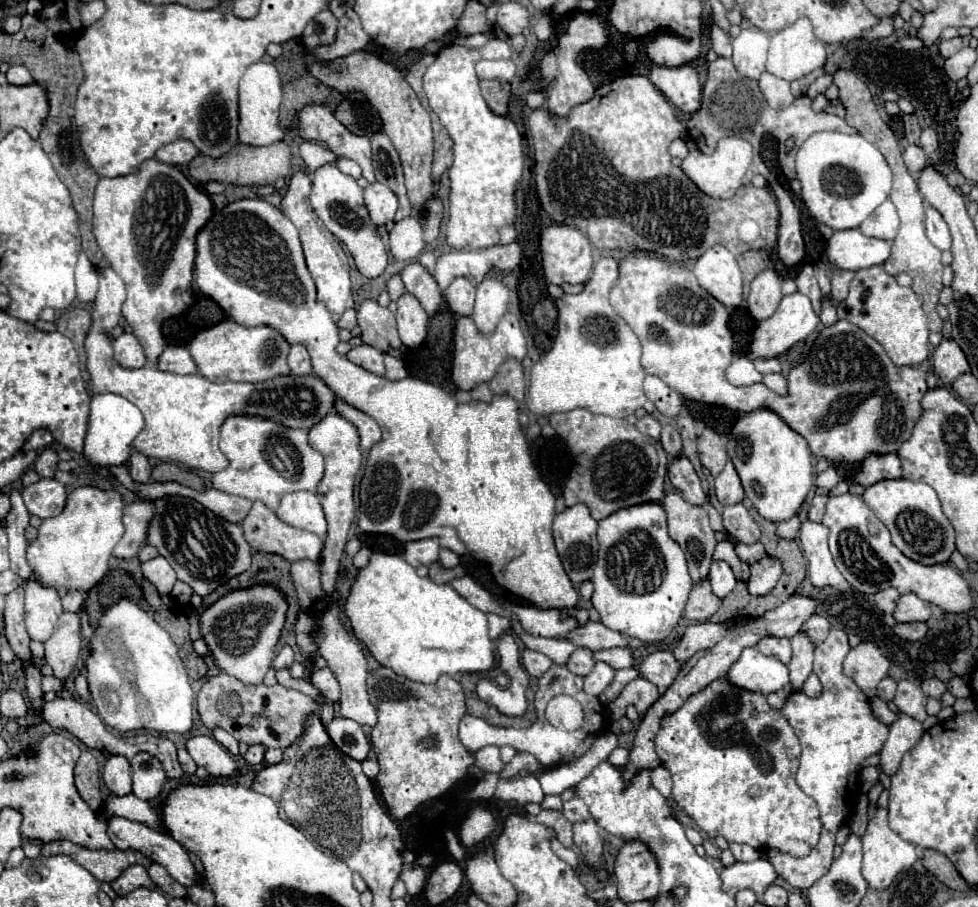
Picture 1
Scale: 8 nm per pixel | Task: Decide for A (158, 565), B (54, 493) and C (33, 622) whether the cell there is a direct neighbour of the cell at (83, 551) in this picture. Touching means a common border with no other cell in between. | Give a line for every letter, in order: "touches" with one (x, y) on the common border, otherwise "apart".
A: apart
B: touches (61, 511)
C: touches (45, 585)

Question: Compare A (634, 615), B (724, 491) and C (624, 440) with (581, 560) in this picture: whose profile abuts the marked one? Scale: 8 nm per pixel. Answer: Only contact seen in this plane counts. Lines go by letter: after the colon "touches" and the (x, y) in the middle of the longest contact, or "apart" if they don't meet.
A: touches (597, 551)
B: apart
C: touches (587, 506)

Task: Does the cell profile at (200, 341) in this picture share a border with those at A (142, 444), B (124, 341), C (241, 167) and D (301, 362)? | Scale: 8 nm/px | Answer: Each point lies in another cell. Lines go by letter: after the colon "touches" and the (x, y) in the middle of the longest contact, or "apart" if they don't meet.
A: touches (241, 381)
B: apart
C: apart
D: touches (287, 361)

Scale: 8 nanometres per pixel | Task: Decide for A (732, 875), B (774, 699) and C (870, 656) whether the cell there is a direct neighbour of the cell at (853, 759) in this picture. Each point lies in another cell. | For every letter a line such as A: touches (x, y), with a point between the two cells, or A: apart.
A: touches (773, 867)
B: touches (785, 701)
C: touches (852, 678)

